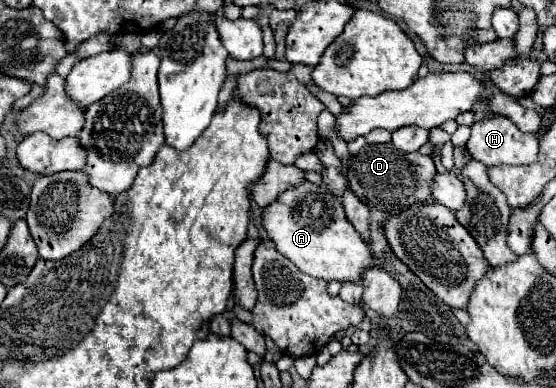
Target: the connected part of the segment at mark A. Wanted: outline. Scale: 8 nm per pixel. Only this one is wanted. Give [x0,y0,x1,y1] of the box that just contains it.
[262,181,374,281]

